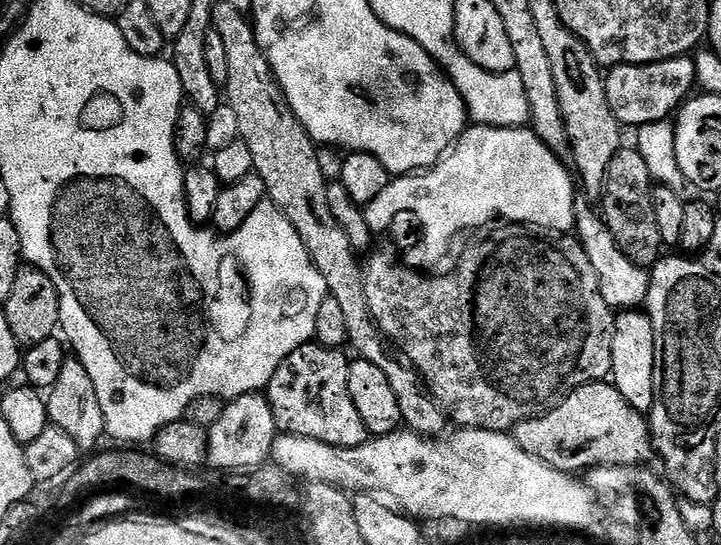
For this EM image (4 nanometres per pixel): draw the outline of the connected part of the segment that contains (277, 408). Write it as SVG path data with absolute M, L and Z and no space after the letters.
M309 342L294 350L294 354L287 356L282 366L274 370L266 395L270 410L274 410L274 422L281 433L314 438L314 442L326 442L339 448L362 446L370 439L366 422L362 422L354 407L354 398L350 398L350 360L344 354L339 348L324 348Z

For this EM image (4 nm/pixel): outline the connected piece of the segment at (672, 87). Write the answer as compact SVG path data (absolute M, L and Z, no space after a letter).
M687 55L653 64L620 64L605 75L604 85L606 102L610 102L614 118L618 118L620 125L629 124L629 129L635 130L650 122L669 119L693 95L692 88L697 87L696 61Z

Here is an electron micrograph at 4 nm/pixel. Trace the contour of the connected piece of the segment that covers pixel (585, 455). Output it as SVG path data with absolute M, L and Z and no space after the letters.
M611 382L587 384L574 390L558 406L554 406L554 410L516 425L514 435L518 446L522 446L526 454L534 454L534 458L569 474L580 474L580 471L583 473L585 470L606 466L644 466L654 456L652 429L645 413L634 410L634 406L630 406L630 402L618 394L616 385Z

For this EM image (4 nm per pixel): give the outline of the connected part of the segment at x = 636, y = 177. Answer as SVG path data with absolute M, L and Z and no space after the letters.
M624 146L614 154L614 162L610 162L608 181L604 184L602 205L602 219L610 230L614 242L639 268L651 269L652 265L660 261L662 249L662 234L658 234L658 221L654 218L652 205L652 189L654 181L650 170L646 170L646 162L642 154L635 147Z

